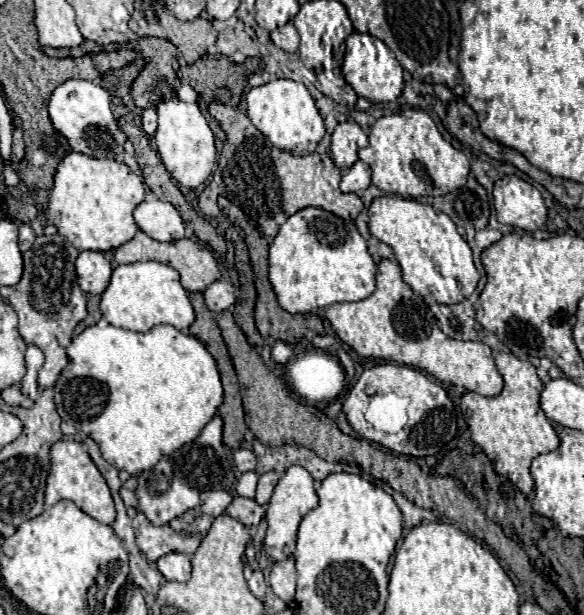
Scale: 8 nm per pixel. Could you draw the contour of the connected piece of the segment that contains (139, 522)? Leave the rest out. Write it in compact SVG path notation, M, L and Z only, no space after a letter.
M138 513L132 519L132 527L136 533L136 545L146 555L148 561L156 561L170 551L194 553L202 541L202 535L186 537L182 533L176 533L170 525L156 527L142 513Z

